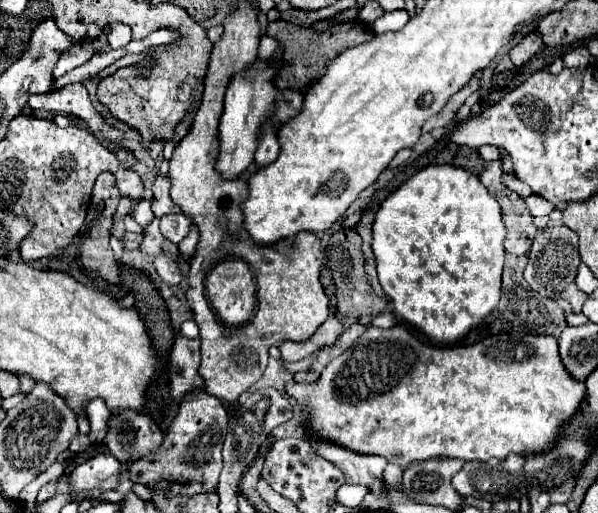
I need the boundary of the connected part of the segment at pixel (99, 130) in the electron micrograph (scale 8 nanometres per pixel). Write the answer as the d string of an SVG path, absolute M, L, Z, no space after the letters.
M70 84L64 90L52 90L48 94L36 94L28 100L28 106L32 110L48 110L48 112L56 112L56 114L74 114L74 116L82 118L90 126L94 136L98 136L100 140L108 140L112 144L120 144L120 140L122 140L122 132L108 126L102 120L102 116L98 116L98 112L94 112L92 102L88 100L88 92L82 84Z

